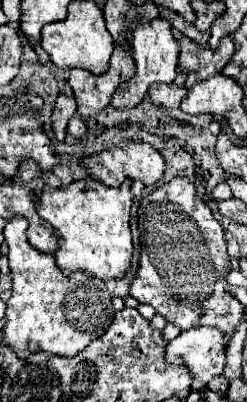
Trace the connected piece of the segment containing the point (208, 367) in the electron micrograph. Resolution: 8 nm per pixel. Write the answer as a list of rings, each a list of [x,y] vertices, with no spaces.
[[[192,327],[182,331],[166,347],[166,361],[174,365],[186,365],[194,377],[208,383],[212,377],[222,375],[226,357],[226,335],[216,327]]]

